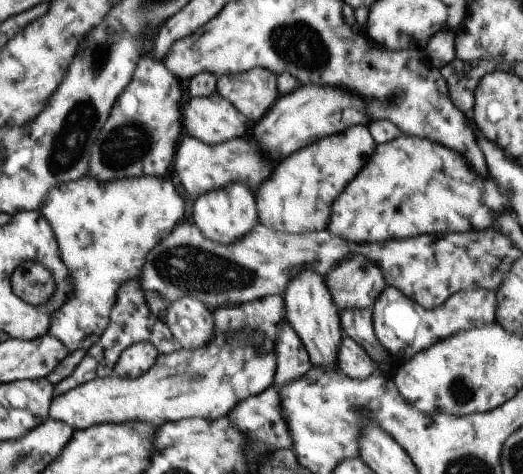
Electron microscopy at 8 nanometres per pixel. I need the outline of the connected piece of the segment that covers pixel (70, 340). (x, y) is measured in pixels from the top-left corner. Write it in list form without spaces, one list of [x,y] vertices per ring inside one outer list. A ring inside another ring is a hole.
[[[87,176],[53,189],[41,213],[54,227],[63,261],[71,270],[76,285],[70,300],[55,315],[49,334],[58,337],[71,352],[78,349],[89,351],[109,327],[119,287],[130,279],[141,277],[150,253],[183,221],[185,201],[175,185],[163,177],[141,176],[103,182]]]

